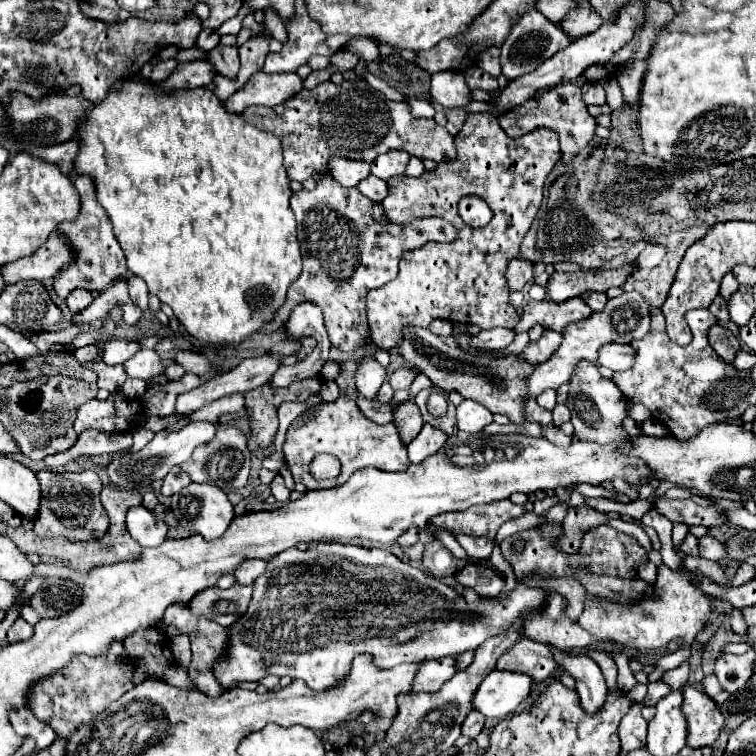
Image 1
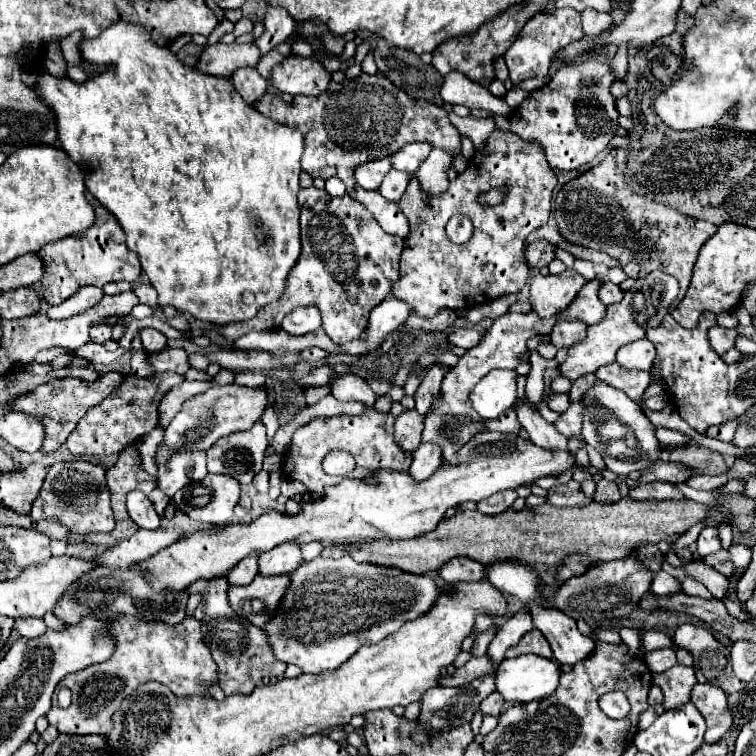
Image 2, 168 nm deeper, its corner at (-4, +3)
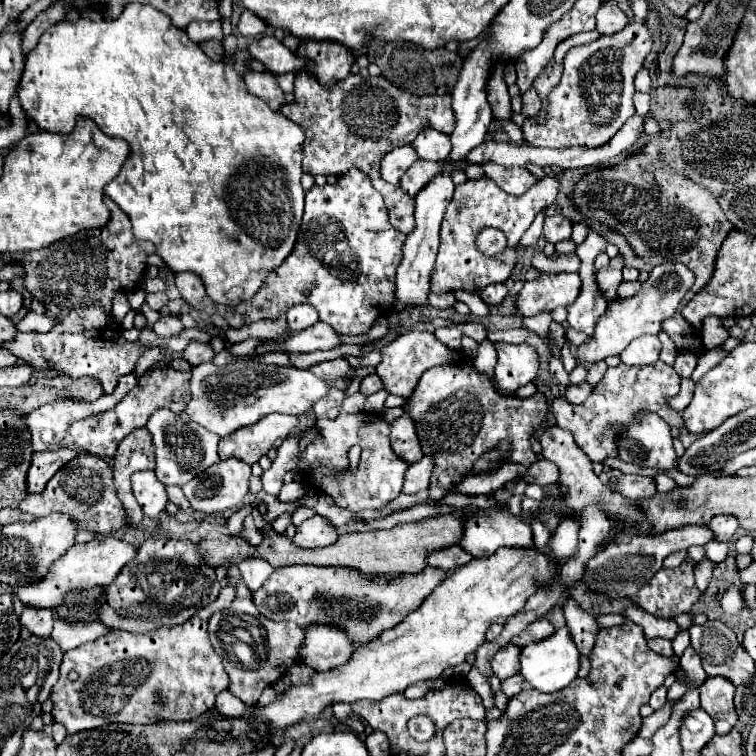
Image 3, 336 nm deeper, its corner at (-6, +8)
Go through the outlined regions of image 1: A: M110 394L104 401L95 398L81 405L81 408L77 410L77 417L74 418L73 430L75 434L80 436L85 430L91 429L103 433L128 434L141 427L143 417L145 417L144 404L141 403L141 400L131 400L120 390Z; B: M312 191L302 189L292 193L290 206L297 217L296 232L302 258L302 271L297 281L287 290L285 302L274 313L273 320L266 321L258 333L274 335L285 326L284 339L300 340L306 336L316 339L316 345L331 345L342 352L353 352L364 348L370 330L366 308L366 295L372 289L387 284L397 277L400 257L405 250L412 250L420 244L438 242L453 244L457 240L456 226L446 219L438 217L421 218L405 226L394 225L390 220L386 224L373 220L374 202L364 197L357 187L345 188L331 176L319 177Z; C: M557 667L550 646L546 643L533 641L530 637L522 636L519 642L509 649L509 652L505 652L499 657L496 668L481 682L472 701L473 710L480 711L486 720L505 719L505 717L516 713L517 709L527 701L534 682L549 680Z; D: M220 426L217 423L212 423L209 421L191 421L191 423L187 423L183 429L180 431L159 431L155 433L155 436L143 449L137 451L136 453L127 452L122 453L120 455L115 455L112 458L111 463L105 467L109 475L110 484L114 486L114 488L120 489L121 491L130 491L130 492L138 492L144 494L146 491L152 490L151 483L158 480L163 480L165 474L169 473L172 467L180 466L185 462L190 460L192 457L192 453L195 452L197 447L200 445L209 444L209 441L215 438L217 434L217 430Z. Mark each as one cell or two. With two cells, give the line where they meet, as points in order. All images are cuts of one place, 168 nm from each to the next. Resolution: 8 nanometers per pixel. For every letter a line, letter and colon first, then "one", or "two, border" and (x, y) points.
A: one
B: two, border (284, 325), (289, 313), (299, 303), (314, 303), (322, 312), (324, 327), (331, 344)
C: two, border (496, 668), (522, 671), (534, 681)
D: one

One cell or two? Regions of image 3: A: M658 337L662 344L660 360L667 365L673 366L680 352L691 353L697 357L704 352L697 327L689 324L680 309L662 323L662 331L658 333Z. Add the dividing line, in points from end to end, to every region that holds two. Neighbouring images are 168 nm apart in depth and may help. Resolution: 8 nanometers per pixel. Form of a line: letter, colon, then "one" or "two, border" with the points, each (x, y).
A: two, border (662, 331), (670, 337), (675, 347), (680, 351)

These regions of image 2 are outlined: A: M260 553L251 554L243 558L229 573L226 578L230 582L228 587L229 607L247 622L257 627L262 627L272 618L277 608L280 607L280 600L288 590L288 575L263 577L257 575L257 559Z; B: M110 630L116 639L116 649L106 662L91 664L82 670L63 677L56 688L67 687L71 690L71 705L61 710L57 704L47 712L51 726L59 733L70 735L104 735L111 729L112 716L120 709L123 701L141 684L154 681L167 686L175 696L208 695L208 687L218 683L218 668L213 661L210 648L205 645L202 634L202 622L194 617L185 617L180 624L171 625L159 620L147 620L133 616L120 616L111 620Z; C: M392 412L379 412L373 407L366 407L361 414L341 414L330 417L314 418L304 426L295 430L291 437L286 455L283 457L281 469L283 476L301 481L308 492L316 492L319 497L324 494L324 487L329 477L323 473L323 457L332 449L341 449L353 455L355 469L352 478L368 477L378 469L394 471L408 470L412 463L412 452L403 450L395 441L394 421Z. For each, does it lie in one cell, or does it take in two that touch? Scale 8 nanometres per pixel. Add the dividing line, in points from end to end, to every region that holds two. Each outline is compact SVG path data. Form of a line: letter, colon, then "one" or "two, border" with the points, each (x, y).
A: two, border (256, 574), (248, 583), (230, 585)
B: one
C: one

